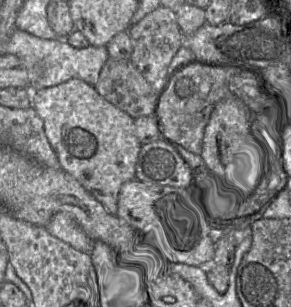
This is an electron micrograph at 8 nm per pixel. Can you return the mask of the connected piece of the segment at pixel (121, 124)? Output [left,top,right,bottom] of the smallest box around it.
[32,78,142,215]

